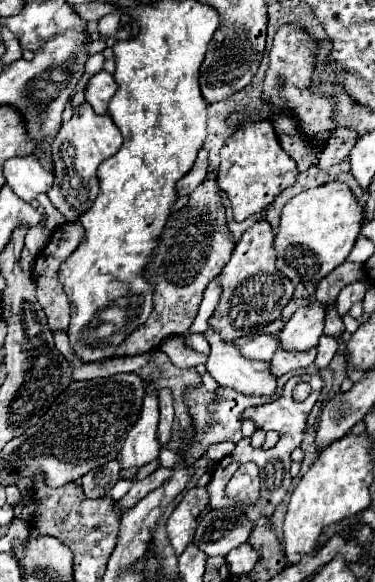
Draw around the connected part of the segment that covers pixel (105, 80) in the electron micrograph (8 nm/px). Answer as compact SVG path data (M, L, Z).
M98 72L94 74L90 80L88 80L88 86L86 86L86 100L92 104L94 112L96 114L106 114L108 110L108 100L114 96L116 92L116 82L114 82L114 76L108 74L108 72Z

